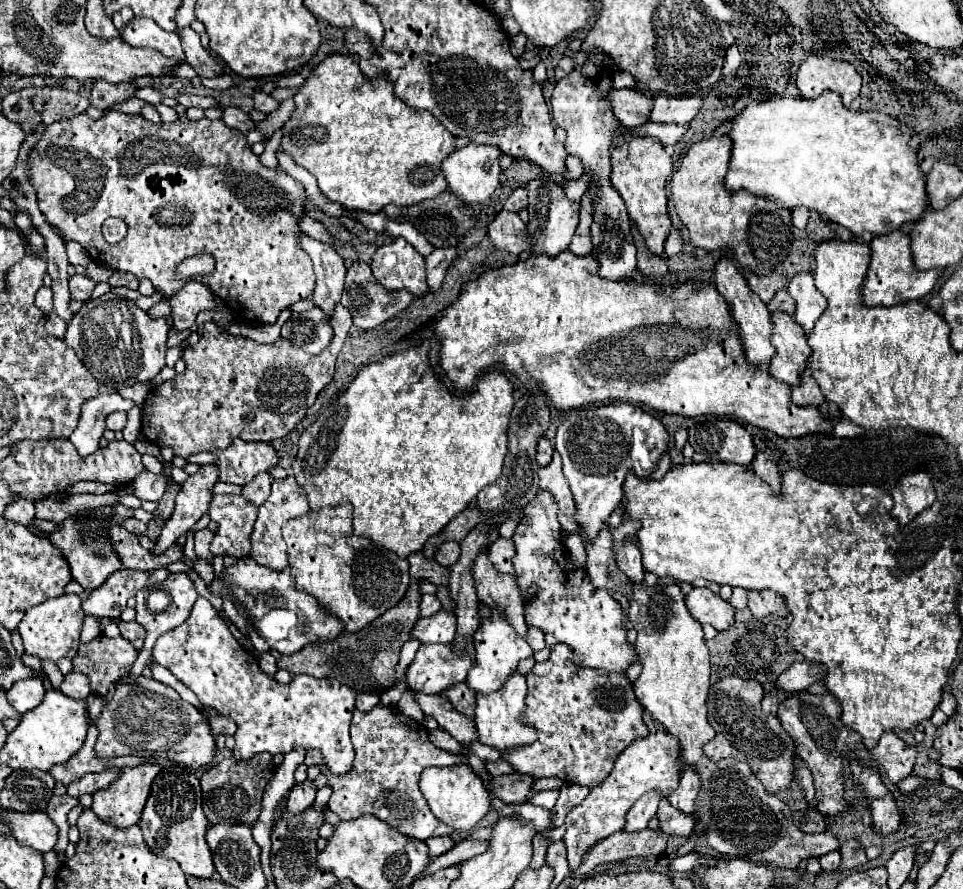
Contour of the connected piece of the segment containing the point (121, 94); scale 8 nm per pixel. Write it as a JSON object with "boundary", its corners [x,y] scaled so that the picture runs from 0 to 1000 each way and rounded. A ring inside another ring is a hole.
{"boundary":[[[100,90],[93,103],[93,117],[98,121],[114,121],[120,117],[131,115],[133,110],[137,110],[141,106],[141,97],[137,90],[131,92],[123,92],[123,94],[114,94],[108,90]]]}

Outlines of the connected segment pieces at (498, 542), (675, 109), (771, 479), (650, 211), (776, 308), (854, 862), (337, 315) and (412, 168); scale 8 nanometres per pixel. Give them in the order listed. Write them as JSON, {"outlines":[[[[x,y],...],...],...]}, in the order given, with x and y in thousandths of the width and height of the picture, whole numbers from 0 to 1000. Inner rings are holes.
{"outlines":[[[[517,603],[509,616],[507,616],[507,630],[511,632],[511,637],[517,643],[525,643],[532,646],[532,625],[534,625],[534,610],[532,605],[521,605]]],[[[681,108],[679,110],[679,121],[673,128],[673,137],[714,139],[725,128],[727,119],[729,119],[727,108],[712,108],[712,110]]],[[[787,508],[787,511],[785,511],[785,515],[783,515],[783,520],[781,520],[781,526],[783,526],[783,531],[785,531],[785,533],[795,542],[795,544],[800,544],[800,547],[802,547],[802,551],[804,551],[804,553],[810,553],[812,535],[810,535],[810,531],[808,531],[806,522],[800,517],[800,513],[798,513],[798,511]]],[[[648,144],[650,160],[636,169],[636,209],[646,218],[654,247],[660,252],[660,259],[669,265],[673,281],[679,288],[690,286],[690,272],[696,263],[698,250],[692,238],[692,205],[698,196],[698,178],[681,155],[658,155]]],[[[808,326],[804,331],[804,335],[800,337],[800,342],[798,342],[798,349],[800,351],[818,351],[818,353],[825,353],[825,337],[818,333],[816,326]]],[[[881,945],[879,949],[874,949],[872,961],[874,961],[874,970],[872,970],[872,976],[870,976],[872,981],[889,976],[889,974],[901,970],[899,961],[897,961],[897,954],[889,945]]],[[[349,342],[343,362],[347,369],[347,380],[343,389],[330,400],[322,400],[316,394],[309,394],[307,389],[297,385],[297,380],[289,380],[280,387],[270,387],[253,378],[231,373],[220,362],[212,364],[212,376],[206,387],[191,394],[193,416],[189,421],[183,421],[179,427],[160,434],[158,441],[152,445],[147,454],[145,488],[166,504],[179,504],[181,513],[189,515],[195,515],[210,506],[237,504],[247,490],[260,497],[280,497],[287,493],[295,493],[307,481],[318,461],[326,454],[330,441],[336,439],[336,434],[345,427],[347,407],[357,387],[361,369],[366,367],[366,355],[355,342]]],[[[341,61],[328,76],[326,81],[316,90],[316,94],[307,101],[305,106],[305,115],[307,115],[307,121],[301,130],[299,137],[293,139],[291,148],[293,148],[293,157],[291,157],[291,166],[305,178],[305,182],[314,189],[318,189],[322,196],[328,198],[330,202],[330,209],[332,214],[339,218],[341,225],[345,227],[351,227],[355,229],[357,234],[361,236],[378,236],[378,238],[395,238],[401,229],[411,229],[411,232],[424,232],[424,229],[430,229],[430,227],[438,227],[442,223],[451,223],[451,218],[457,218],[459,214],[463,214],[463,202],[459,200],[459,193],[457,193],[457,184],[463,175],[467,175],[474,164],[471,164],[471,153],[457,139],[451,135],[449,128],[442,128],[442,126],[428,126],[424,119],[420,119],[417,112],[413,112],[407,103],[407,97],[401,88],[390,88],[388,92],[380,90],[380,85],[374,81],[372,76],[372,70],[370,65],[366,63],[357,63],[357,61]]]]}

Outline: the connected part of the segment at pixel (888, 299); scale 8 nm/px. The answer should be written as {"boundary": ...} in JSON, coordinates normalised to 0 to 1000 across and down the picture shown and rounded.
{"boundary":[[[928,259],[924,263],[908,265],[903,272],[903,299],[899,315],[895,317],[895,342],[897,344],[926,344],[937,342],[941,337],[953,337],[968,328],[972,315],[976,313],[978,304],[964,304],[953,306],[947,297],[945,286],[945,265],[935,263],[935,259]]]}

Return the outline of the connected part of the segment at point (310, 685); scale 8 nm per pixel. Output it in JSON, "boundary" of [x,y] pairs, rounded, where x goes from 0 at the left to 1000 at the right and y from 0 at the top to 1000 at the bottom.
{"boundary":[[[214,673],[204,675],[197,695],[189,704],[185,704],[185,706],[168,713],[168,718],[164,718],[164,722],[158,731],[158,740],[164,747],[168,747],[170,751],[174,751],[189,769],[193,769],[212,794],[220,794],[231,805],[237,805],[247,814],[247,821],[243,826],[245,839],[241,844],[241,850],[245,857],[258,857],[262,850],[266,850],[270,846],[299,848],[305,839],[314,839],[316,844],[332,844],[341,866],[347,873],[357,873],[363,868],[370,848],[368,848],[368,839],[363,835],[361,817],[363,817],[366,801],[370,796],[372,778],[366,776],[363,772],[357,772],[351,765],[343,765],[343,763],[305,758],[299,769],[293,769],[287,763],[282,763],[280,758],[274,758],[270,754],[264,736],[249,727],[249,722],[237,709],[235,700],[226,693],[224,684]]]}

